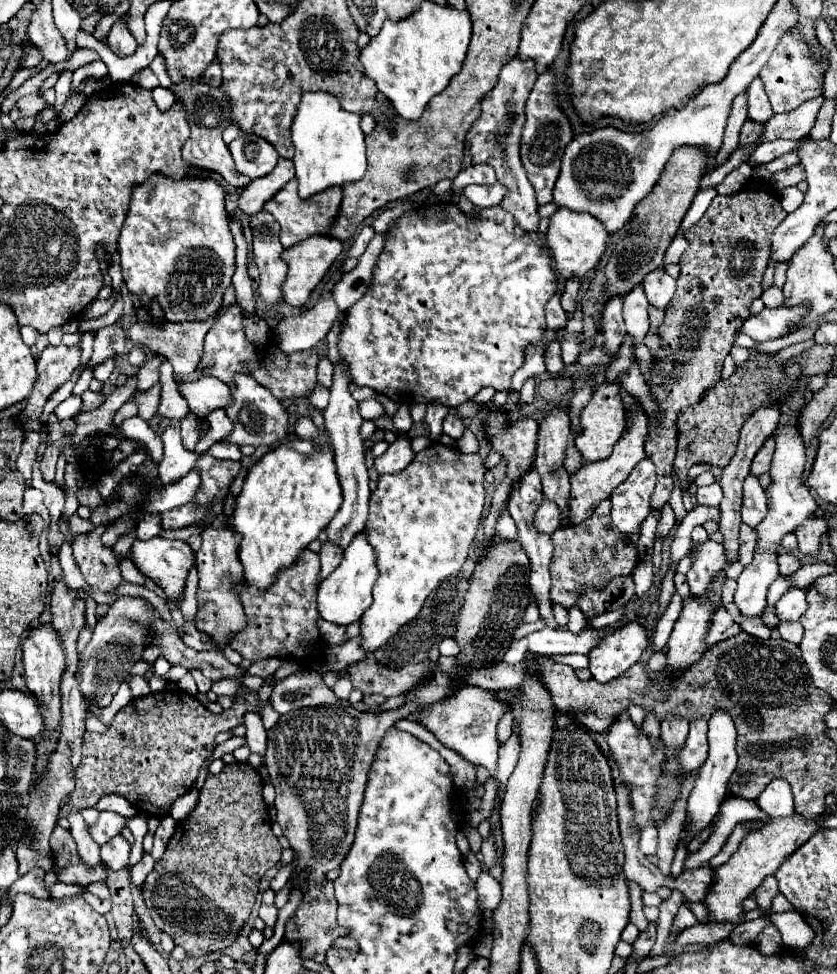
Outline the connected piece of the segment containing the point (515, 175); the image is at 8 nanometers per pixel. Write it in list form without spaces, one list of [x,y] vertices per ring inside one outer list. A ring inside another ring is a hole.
[[[514,57],[510,63],[506,63],[506,67],[500,71],[498,85],[482,101],[480,119],[474,123],[474,127],[468,131],[468,137],[466,137],[466,145],[472,149],[472,155],[474,155],[472,163],[492,165],[498,181],[502,181],[508,187],[508,195],[500,203],[500,207],[510,211],[524,231],[538,231],[538,223],[540,223],[534,187],[526,179],[526,171],[520,163],[520,133],[526,119],[524,105],[536,79],[538,79],[538,73],[534,71],[532,61],[518,61]]]

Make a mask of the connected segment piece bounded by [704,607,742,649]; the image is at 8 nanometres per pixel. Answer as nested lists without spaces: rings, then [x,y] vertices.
[[[720,607],[716,613],[714,613],[714,623],[712,623],[712,627],[710,627],[710,631],[708,631],[708,635],[706,635],[706,649],[710,649],[712,645],[716,645],[716,643],[720,643],[720,641],[724,641],[724,639],[730,639],[730,637],[734,637],[738,631],[742,631],[740,627],[738,627],[738,623],[734,623],[734,619],[726,613],[726,609],[724,607]]]

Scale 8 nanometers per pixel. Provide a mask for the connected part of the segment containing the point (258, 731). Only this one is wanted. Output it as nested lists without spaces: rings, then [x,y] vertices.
[[[246,713],[244,717],[244,725],[246,725],[246,743],[248,743],[248,749],[252,753],[260,753],[264,755],[264,749],[266,749],[266,729],[262,725],[262,719],[258,713]]]

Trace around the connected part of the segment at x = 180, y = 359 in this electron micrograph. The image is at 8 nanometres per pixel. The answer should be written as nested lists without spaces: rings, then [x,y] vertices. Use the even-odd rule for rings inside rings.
[[[210,317],[208,321],[202,323],[164,323],[164,325],[148,325],[148,323],[136,323],[130,329],[130,341],[142,347],[148,347],[152,353],[164,355],[176,373],[192,373],[196,371],[198,359],[202,355],[202,343],[204,343],[204,335],[208,333],[208,329],[212,327],[214,317]]]

